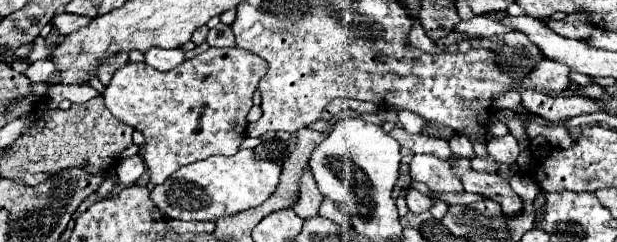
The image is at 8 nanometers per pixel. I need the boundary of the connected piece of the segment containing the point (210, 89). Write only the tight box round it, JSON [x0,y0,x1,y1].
[103,48,267,184]

